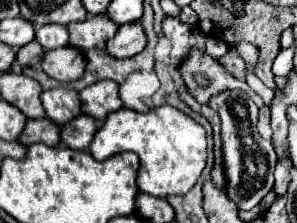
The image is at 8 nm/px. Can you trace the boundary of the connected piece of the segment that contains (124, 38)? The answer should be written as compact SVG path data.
M131 22L119 26L117 34L107 42L107 52L115 54L115 58L135 56L139 50L147 46L147 36L141 22Z

